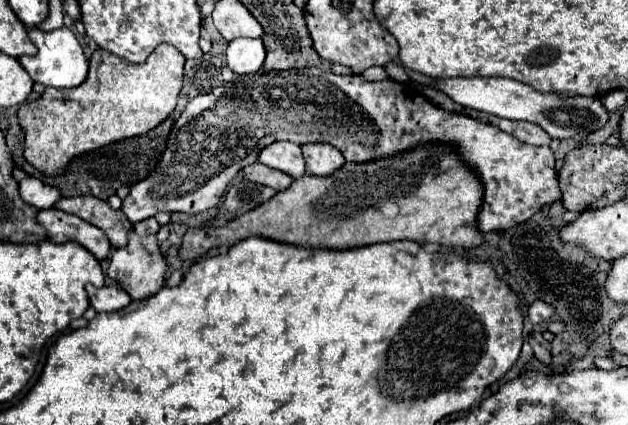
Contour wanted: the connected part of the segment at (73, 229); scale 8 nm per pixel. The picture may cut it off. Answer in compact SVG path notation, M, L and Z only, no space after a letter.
M49 208L37 212L37 222L47 230L47 240L55 244L63 242L77 242L83 248L87 248L97 260L103 260L109 254L109 240L105 234L101 234L99 228L93 228L93 224L73 216L65 214L61 210Z

